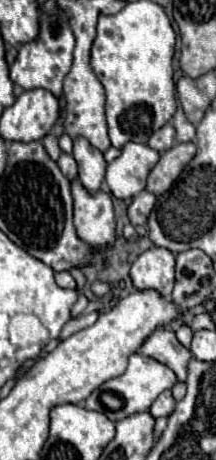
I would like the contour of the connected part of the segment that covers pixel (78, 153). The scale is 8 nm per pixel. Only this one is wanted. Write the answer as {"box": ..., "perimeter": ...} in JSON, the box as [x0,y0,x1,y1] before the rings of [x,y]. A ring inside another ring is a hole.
{"box":[73,137,105,191],"perimeter":[[[85,137],[73,141],[73,157],[79,167],[79,179],[89,191],[97,191],[105,179],[105,159]]]}

